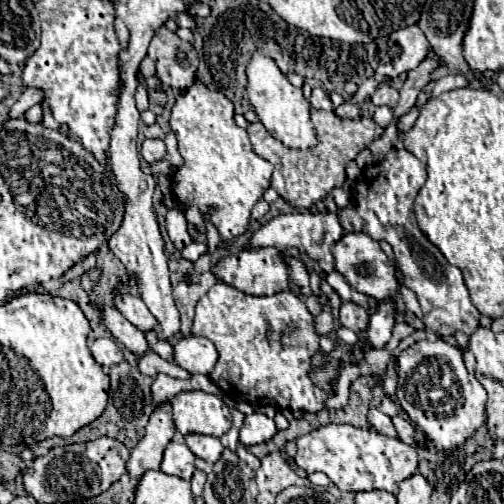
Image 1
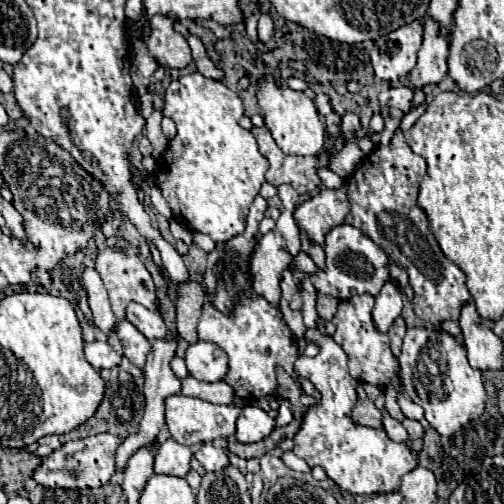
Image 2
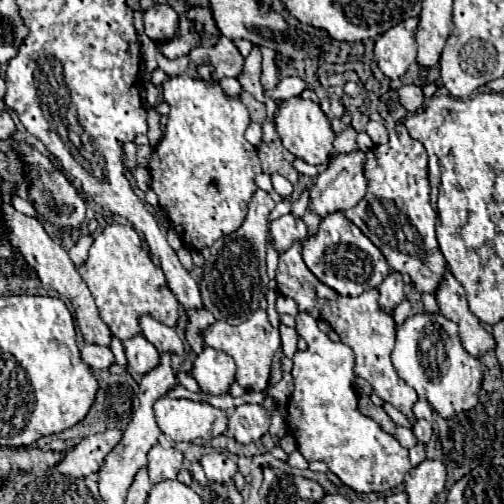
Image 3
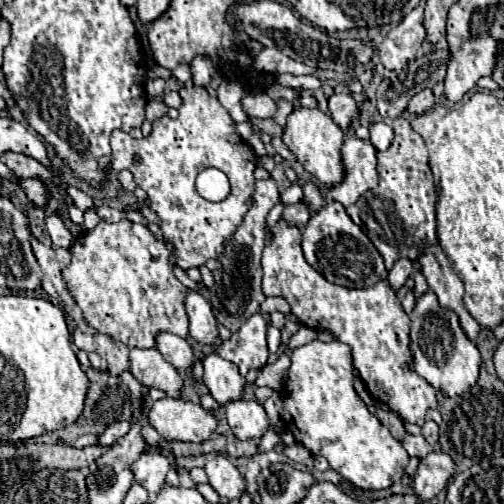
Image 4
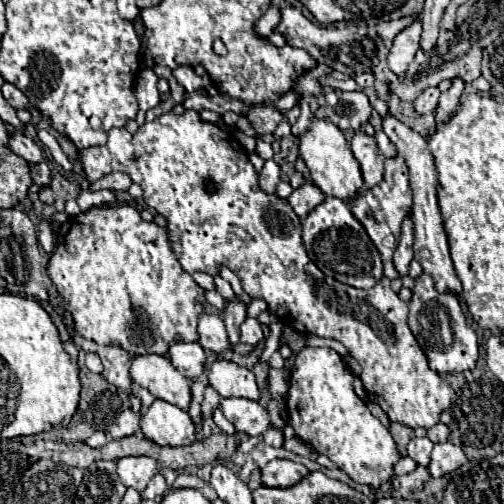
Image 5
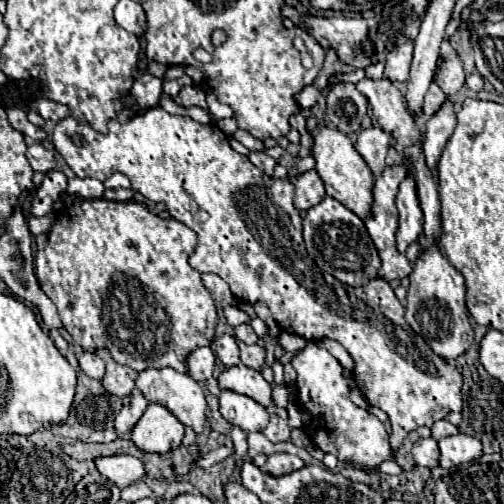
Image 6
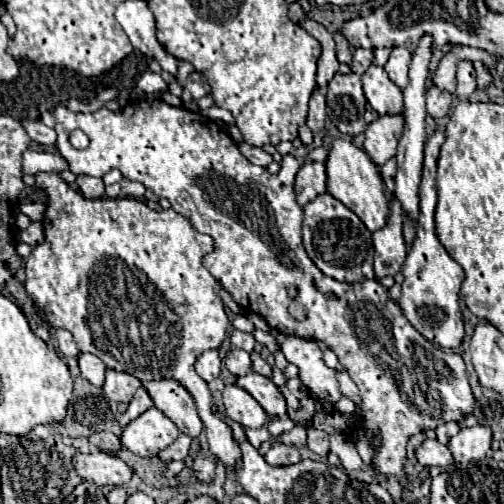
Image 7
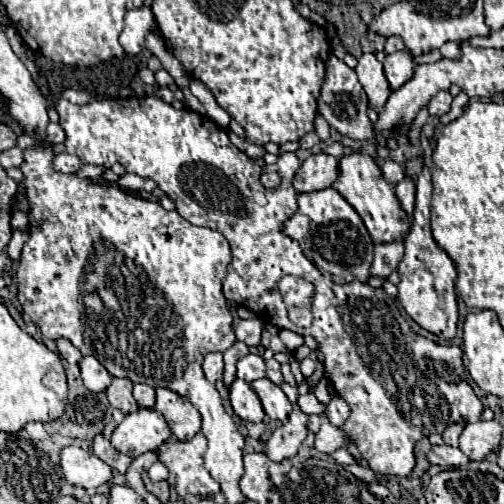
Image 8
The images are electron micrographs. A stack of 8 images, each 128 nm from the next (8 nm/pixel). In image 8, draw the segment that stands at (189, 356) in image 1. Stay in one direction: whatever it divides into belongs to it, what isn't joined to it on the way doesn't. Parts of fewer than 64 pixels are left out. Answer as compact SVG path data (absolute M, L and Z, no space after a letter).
M262 378L262 380L254 380L252 388L258 394L258 398L264 406L264 412L272 420L280 420L280 422L288 420L288 414L292 412L292 404L290 404L290 400L286 398L286 394L282 392L280 386L270 382L268 378Z

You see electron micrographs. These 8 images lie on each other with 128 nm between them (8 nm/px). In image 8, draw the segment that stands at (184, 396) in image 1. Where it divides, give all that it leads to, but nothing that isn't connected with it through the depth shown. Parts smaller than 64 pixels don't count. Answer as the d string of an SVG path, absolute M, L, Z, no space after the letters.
M140 408L138 412L128 414L114 428L110 444L118 452L136 458L144 452L156 450L168 438L170 438L170 430L164 416L152 408Z

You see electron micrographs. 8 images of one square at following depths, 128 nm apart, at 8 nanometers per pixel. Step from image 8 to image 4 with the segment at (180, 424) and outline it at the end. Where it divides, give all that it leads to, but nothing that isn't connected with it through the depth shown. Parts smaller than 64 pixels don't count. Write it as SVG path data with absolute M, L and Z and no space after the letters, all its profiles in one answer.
M132 348L130 372L146 388L164 390L170 398L180 398L184 380L156 348Z

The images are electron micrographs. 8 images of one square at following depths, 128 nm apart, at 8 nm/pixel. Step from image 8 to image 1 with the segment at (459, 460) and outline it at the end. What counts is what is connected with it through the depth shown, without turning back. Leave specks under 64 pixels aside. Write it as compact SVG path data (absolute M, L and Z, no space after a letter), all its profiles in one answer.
M370 408L370 412L368 412L368 420L370 420L372 428L378 430L380 434L384 434L384 436L392 436L392 438L396 436L396 428L394 428L390 416L382 414L378 408Z

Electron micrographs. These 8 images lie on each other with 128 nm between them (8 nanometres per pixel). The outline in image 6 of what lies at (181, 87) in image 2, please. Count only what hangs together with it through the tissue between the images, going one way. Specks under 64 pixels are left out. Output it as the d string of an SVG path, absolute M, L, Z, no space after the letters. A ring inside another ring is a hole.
M148 108L126 124L118 120L108 122L108 132L100 134L90 124L80 124L80 120L68 116L62 118L52 134L52 144L66 160L70 170L78 178L96 178L104 182L116 172L130 178L132 190L140 192L150 200L160 200L166 204L172 218L184 222L198 234L198 246L190 256L190 266L198 272L218 274L228 282L232 294L240 302L264 304L272 312L276 324L304 340L324 340L332 338L340 342L354 360L352 378L370 406L384 410L392 422L390 446L396 452L408 432L420 426L432 426L434 422L448 416L448 412L462 412L462 374L454 364L436 356L432 348L418 336L404 320L404 306L394 296L390 284L382 278L372 278L366 288L352 288L338 282L338 294L334 286L326 284L322 270L308 258L302 240L302 216L292 204L294 184L290 176L270 178L260 172L246 156L232 150L228 136L214 124L200 124L190 116L174 116L164 108ZM72 134L82 134L86 138L84 146L72 144Z

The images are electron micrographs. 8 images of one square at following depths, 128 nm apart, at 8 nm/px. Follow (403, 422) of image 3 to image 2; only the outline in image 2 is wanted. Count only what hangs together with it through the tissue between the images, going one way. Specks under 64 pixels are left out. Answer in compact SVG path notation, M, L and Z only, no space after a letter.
M392 384L386 389L385 408L392 418L401 422L405 416L397 403L395 388L395 384Z

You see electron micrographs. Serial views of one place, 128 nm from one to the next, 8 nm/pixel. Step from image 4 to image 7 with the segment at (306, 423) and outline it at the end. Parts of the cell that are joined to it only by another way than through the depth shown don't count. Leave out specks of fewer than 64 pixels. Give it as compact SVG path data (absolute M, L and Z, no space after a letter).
M286 336L280 344L282 354L288 362L300 368L300 380L308 386L314 398L326 398L332 404L342 398L338 390L336 370L328 368L322 360L322 350L314 340L304 340L300 336Z

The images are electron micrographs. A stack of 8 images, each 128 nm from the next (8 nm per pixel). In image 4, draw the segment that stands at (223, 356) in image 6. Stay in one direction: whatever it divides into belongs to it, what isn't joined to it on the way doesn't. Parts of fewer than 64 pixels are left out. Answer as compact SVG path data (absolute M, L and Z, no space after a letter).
M188 290L186 312L190 318L190 336L200 344L214 344L220 332L218 332L218 326L216 326L218 322L212 314L212 306L208 304L208 300L196 290Z

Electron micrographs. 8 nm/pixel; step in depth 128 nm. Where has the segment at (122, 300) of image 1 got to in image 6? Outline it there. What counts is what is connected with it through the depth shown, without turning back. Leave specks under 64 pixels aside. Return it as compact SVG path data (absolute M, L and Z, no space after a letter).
M202 346L202 348L196 348L190 356L188 356L188 374L196 380L196 382L204 382L212 376L214 372L214 362L216 362L216 356L212 352L212 348L208 346Z

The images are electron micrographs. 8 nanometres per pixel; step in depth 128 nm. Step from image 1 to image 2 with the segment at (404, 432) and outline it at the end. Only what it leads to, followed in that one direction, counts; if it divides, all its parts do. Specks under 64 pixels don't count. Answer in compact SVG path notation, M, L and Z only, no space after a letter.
M406 418L402 424L404 424L404 428L408 430L410 440L418 440L418 438L424 436L424 428L422 428L422 424L420 424L418 420L408 420L408 418Z

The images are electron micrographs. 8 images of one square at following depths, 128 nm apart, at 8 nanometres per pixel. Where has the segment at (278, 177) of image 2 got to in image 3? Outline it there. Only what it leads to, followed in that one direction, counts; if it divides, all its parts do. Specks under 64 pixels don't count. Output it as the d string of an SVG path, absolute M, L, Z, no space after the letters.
M278 138L270 144L260 144L258 156L260 156L260 162L262 162L262 170L266 174L278 172L284 178L288 178L290 182L298 182L298 172L292 168L294 156L280 144Z

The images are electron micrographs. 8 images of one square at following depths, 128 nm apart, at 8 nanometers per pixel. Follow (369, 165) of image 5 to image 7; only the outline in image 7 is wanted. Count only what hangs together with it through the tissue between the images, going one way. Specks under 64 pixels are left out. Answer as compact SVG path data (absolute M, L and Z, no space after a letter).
M404 114L380 116L372 124L368 124L364 150L374 164L382 166L388 158L396 156L402 132L404 132Z

